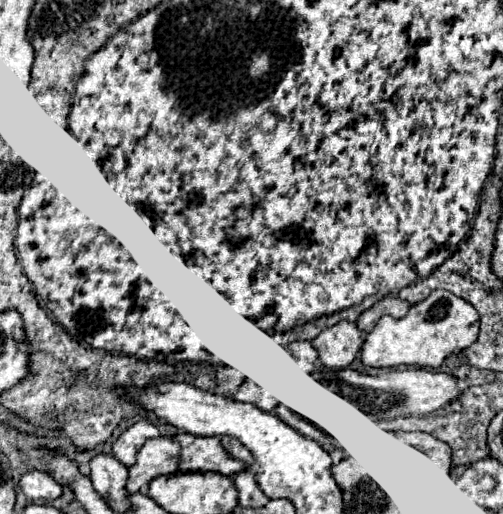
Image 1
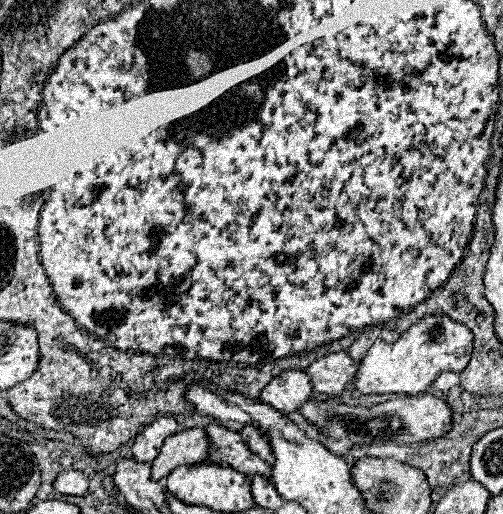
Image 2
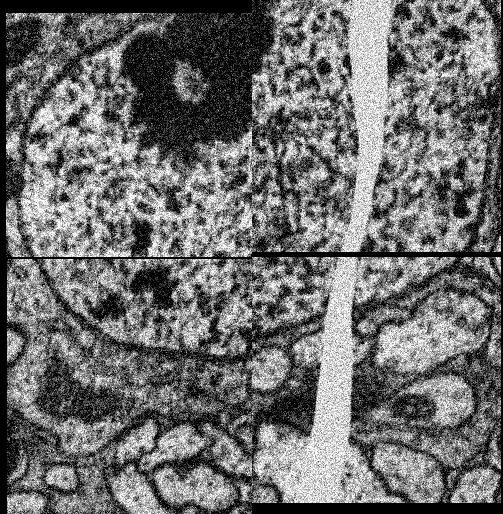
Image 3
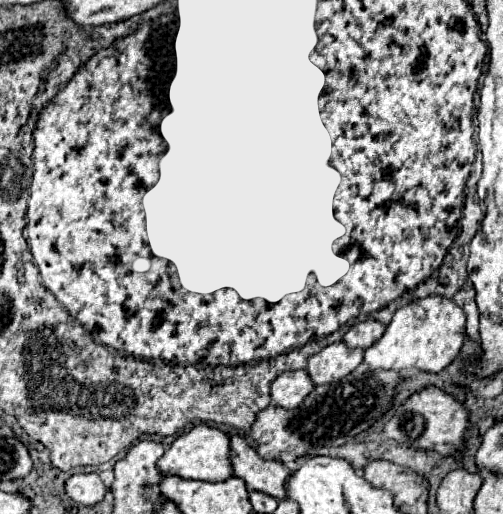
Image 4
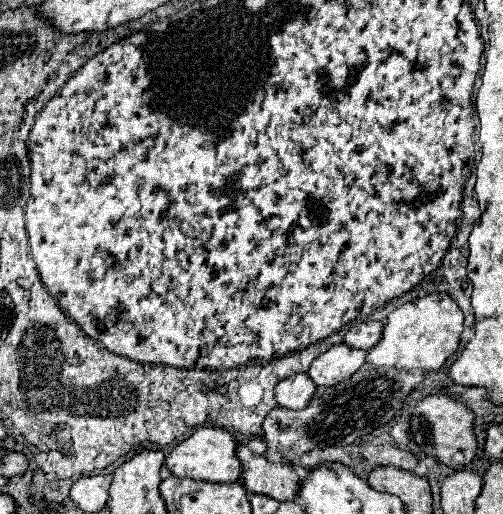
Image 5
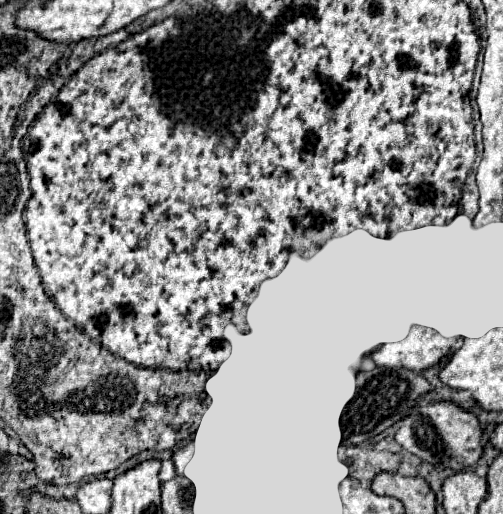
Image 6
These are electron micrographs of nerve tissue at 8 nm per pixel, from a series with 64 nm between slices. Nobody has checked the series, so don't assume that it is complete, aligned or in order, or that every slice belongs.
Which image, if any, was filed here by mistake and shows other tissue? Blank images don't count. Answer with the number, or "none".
none

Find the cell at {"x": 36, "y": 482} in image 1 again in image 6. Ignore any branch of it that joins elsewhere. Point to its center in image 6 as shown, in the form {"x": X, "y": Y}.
{"x": 94, "y": 499}

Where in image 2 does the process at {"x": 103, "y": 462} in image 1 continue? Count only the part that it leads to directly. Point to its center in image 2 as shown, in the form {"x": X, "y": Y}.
{"x": 134, "y": 480}

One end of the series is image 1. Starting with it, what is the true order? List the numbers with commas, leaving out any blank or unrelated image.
1, 2, 3, 4, 5, 6

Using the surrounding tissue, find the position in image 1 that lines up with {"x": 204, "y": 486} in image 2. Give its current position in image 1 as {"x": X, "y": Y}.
{"x": 184, "y": 498}

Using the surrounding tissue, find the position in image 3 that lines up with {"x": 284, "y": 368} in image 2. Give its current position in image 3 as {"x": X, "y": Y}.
{"x": 262, "y": 344}

